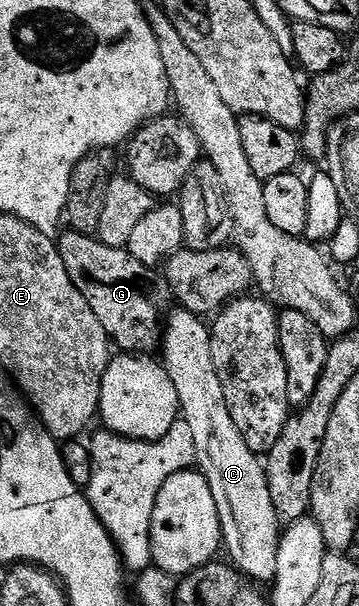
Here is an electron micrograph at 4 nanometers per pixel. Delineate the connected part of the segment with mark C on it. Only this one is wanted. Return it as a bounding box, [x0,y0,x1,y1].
[159,307,283,582]

